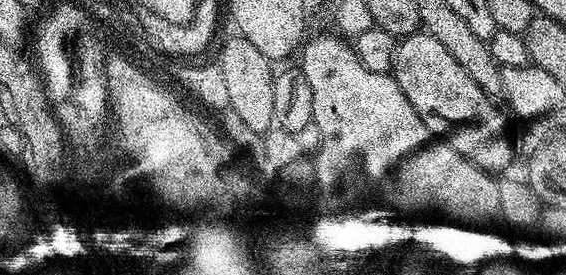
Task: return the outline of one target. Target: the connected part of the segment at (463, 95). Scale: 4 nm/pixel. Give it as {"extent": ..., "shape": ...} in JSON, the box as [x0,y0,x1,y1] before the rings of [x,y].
{"extent":[391,32,511,172],"shape":[[[416,32],[398,39],[391,74],[401,92],[409,96],[409,104],[417,108],[417,116],[436,139],[447,142],[482,170],[496,172],[511,162],[511,142],[507,139],[508,115],[495,107],[496,103],[480,88],[473,76],[449,56],[449,51],[433,36]]]}

